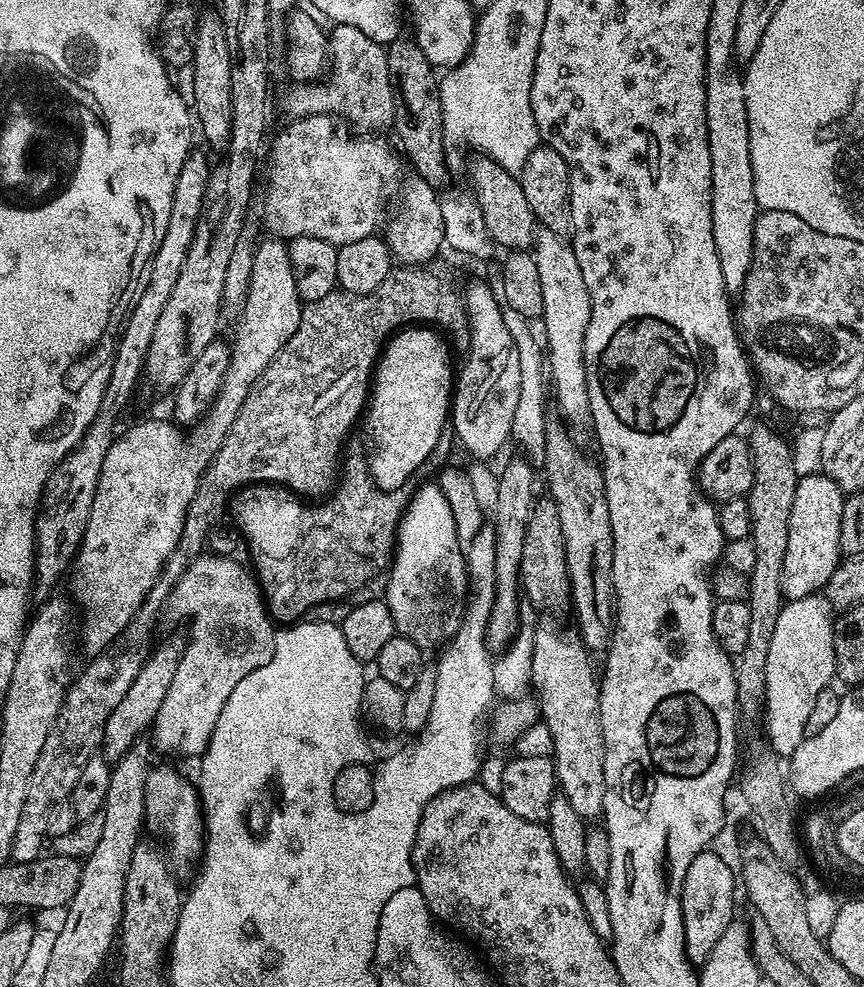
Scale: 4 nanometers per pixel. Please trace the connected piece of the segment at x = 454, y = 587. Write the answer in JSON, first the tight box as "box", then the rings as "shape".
{"box":[384,483,470,650],"shape":[[[439,483],[422,485],[407,501],[396,530],[396,550],[387,576],[384,600],[399,635],[410,638],[421,650],[429,650],[447,645],[458,634],[470,595],[466,552],[454,530],[454,517]]]}

